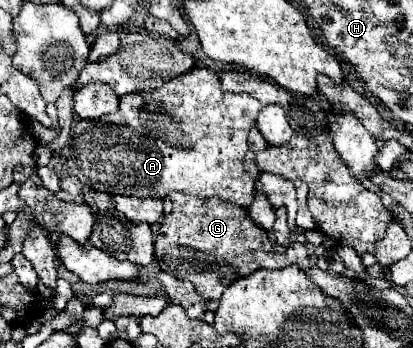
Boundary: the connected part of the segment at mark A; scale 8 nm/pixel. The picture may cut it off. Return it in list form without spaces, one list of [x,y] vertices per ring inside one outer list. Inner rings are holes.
[[[196,66],[192,68],[190,72],[186,74],[180,74],[168,82],[164,82],[162,88],[156,88],[156,90],[150,90],[150,92],[134,92],[134,94],[126,94],[120,98],[120,110],[114,112],[114,114],[106,114],[98,120],[78,120],[74,126],[72,126],[72,132],[70,132],[70,138],[66,142],[66,146],[62,148],[62,156],[66,158],[66,168],[72,176],[82,176],[78,180],[82,180],[84,184],[88,184],[90,188],[94,190],[100,190],[100,192],[108,192],[108,194],[126,194],[126,196],[150,196],[150,198],[164,198],[168,192],[186,192],[186,194],[192,194],[192,196],[218,196],[226,202],[232,202],[236,206],[242,206],[242,208],[248,208],[254,200],[254,194],[256,194],[256,188],[254,188],[254,180],[250,178],[250,174],[246,172],[244,168],[244,156],[248,152],[248,132],[250,132],[250,126],[256,122],[256,116],[260,112],[262,104],[252,98],[252,96],[246,96],[246,94],[230,94],[230,92],[222,92],[220,88],[220,78],[214,70],[206,68],[206,66]]]

